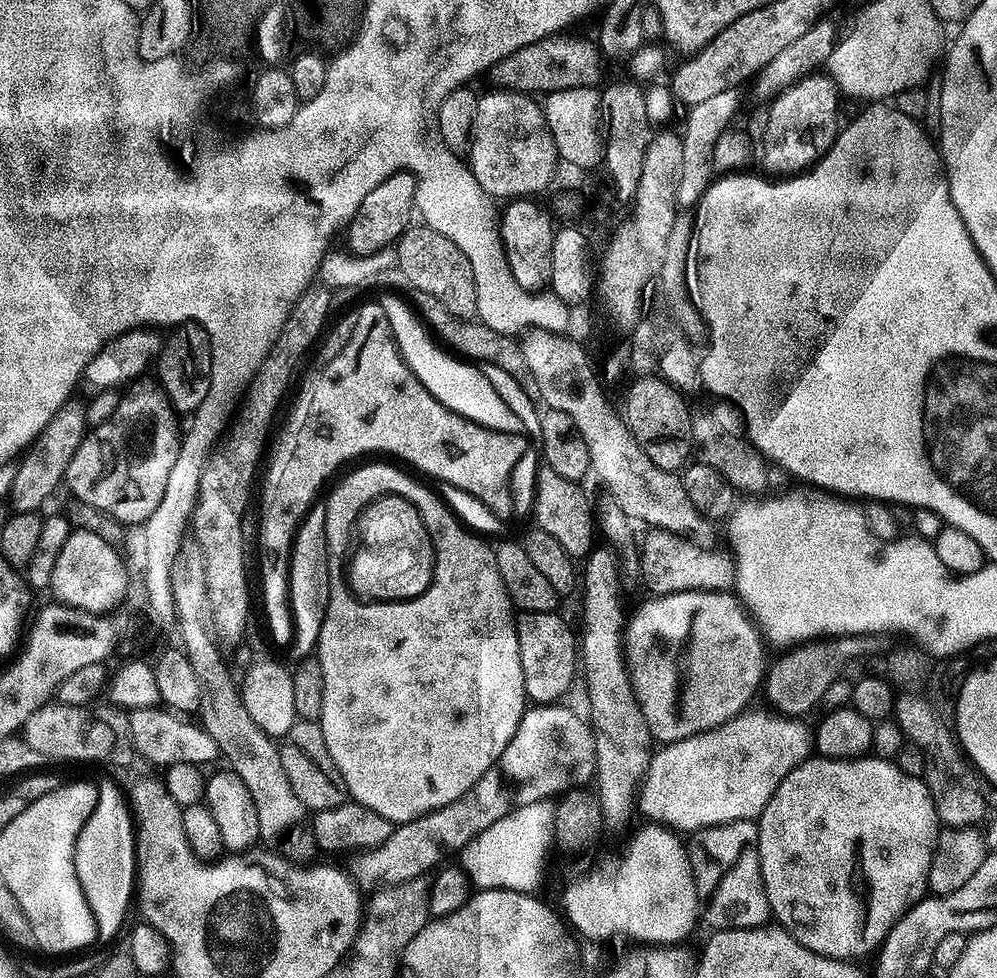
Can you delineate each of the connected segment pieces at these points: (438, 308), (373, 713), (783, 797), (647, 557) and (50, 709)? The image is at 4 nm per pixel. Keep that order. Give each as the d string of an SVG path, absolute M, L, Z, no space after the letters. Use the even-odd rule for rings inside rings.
M413 291L411 295L410 303L415 308L417 316L424 321L428 331L445 349L451 350L457 357L468 362L479 362L481 365L493 364L501 367L511 377L517 379L526 394L533 398L539 397L538 382L534 382L534 374L526 366L520 353L519 343L513 337L503 336L498 330L490 330L490 326L480 323L479 319L463 320L450 314L450 310L446 310L446 306L440 304L430 294Z
M471 530L468 531L468 540L460 540L456 532L436 532L432 540L432 552L436 555L432 581L427 590L413 600L365 602L346 586L343 575L332 574L329 578L329 606L314 651L315 659L322 666L322 710L318 723L326 742L326 750L330 750L330 758L334 758L338 774L342 774L349 797L355 803L382 814L382 818L391 820L393 825L405 824L422 814L454 802L454 798L462 798L462 794L466 794L466 790L470 790L470 786L474 786L474 782L478 782L478 778L482 778L482 774L486 774L486 770L494 766L502 750L506 750L510 738L514 738L514 730L518 730L522 714L526 711L512 600L502 582L502 574L498 574L495 551L490 544L488 548L487 542L487 539Z
M872 754L854 760L830 760L827 758L807 758L790 770L786 778L774 790L767 806L758 817L758 858L762 870L762 882L766 890L768 905L772 908L775 923L783 928L810 950L828 956L832 960L851 961L852 956L875 953L884 943L888 932L904 917L916 903L924 899L928 892L928 875L932 865L932 852L936 848L936 838L942 825L936 818L936 807L931 800L930 790L923 779L911 776L901 770L891 759L875 760Z
M661 528L645 531L644 540L639 545L641 552L642 582L649 588L649 593L658 596L669 596L675 592L724 592L731 589L736 583L736 562L731 555L716 552L715 547L704 547L696 544L687 536L679 532L667 532Z
M49 702L26 718L22 739L45 758L52 760L109 760L112 764L128 764L134 760L132 739L128 737L128 721L116 720L115 711L104 717L91 716L87 707L71 708ZM116 720L116 721L115 721ZM113 723L113 724L112 724Z

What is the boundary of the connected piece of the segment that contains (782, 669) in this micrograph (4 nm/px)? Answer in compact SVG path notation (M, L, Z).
M868 633L866 635L844 635L823 637L795 645L787 649L773 665L769 665L764 679L764 691L769 702L779 715L800 718L821 703L824 691L850 662L859 661L868 655L887 653L891 637L887 633Z

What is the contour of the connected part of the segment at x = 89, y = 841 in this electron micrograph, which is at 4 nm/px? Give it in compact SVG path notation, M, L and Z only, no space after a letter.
M110 780L99 781L98 802L85 826L79 832L75 846L75 870L86 894L87 904L94 914L97 939L106 942L120 930L134 894L135 859L132 839L134 824L129 805L119 788Z

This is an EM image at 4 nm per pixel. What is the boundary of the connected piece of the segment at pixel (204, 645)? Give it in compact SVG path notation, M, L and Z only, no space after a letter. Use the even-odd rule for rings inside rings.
M185 539L174 558L172 605L176 608L174 627L180 631L179 647L188 656L194 674L200 679L202 695L198 709L199 723L210 734L210 738L218 742L220 756L228 759L227 767L238 778L242 778L242 782L246 782L250 798L254 798L254 810L258 810L260 840L268 843L265 845L269 849L279 850L293 862L311 861L314 841L311 831L306 830L306 809L302 802L298 802L294 790L290 790L290 782L282 770L277 741L254 726L254 722L246 714L240 704L237 681L232 681L232 676L216 649L217 643L209 621L203 552L196 539Z

